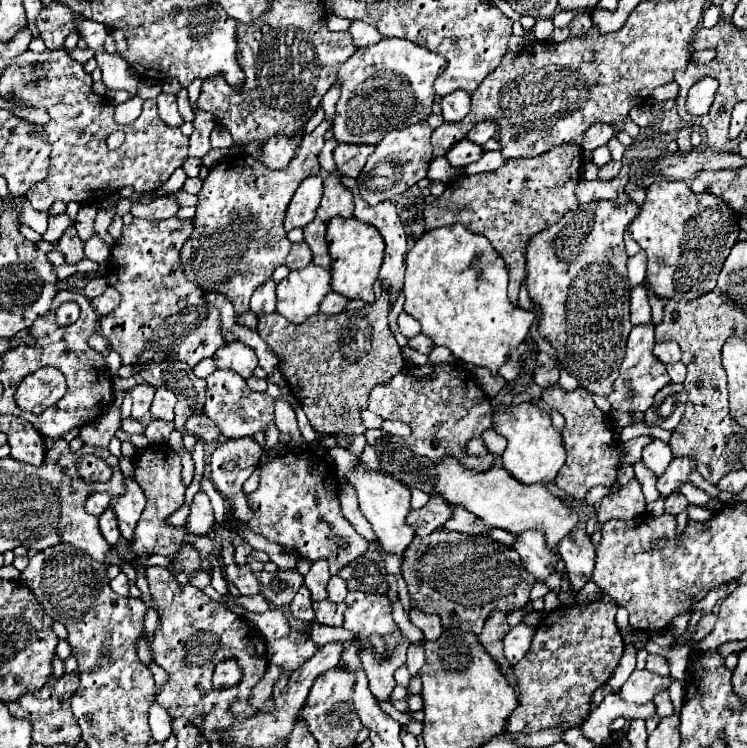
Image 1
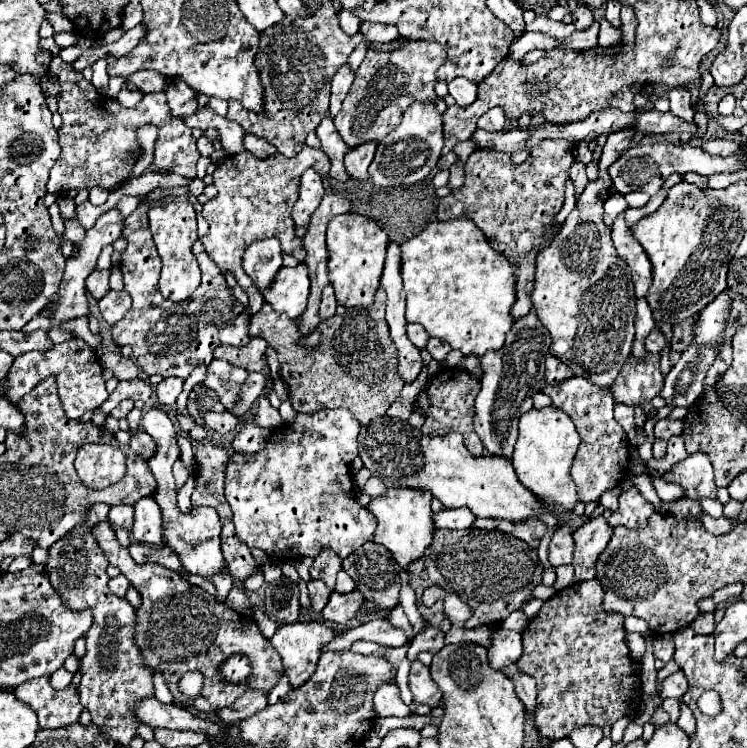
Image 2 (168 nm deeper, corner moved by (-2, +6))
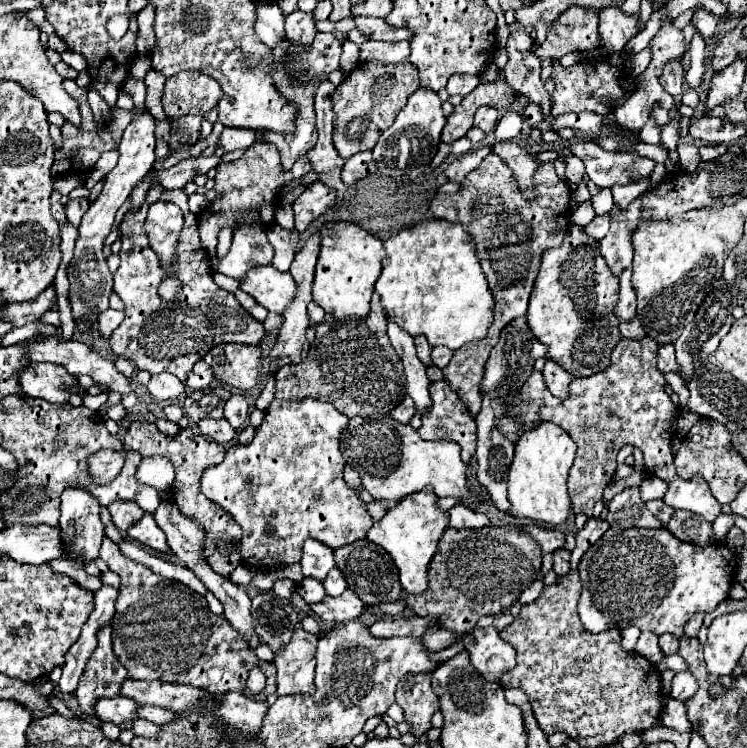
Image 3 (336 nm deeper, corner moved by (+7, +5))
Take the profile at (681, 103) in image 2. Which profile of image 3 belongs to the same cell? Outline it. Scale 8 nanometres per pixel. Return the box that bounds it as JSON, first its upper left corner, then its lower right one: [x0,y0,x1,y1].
[660,60,684,100]

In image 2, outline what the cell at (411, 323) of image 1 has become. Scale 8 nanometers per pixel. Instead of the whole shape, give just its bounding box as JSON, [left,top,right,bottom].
[407,323,429,349]

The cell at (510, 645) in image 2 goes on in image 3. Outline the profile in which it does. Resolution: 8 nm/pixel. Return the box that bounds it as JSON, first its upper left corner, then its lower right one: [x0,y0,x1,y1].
[460,628,516,682]

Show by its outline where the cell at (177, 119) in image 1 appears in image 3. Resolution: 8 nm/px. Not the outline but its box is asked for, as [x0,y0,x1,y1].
[162,72,222,118]

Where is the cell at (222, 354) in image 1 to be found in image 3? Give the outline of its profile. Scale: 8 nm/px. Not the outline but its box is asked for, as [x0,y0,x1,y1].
[202,344,260,390]

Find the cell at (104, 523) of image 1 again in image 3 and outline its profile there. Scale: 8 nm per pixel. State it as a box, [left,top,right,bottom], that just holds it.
[108,500,144,532]

